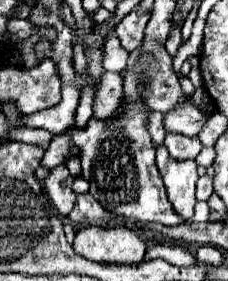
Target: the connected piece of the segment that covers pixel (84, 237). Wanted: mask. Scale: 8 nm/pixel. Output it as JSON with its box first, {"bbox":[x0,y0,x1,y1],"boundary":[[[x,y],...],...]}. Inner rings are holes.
{"bbox":[72,228,146,264],"boundary":[[[82,228],[72,248],[86,260],[106,264],[138,264],[146,252],[144,240],[130,228]]]}

